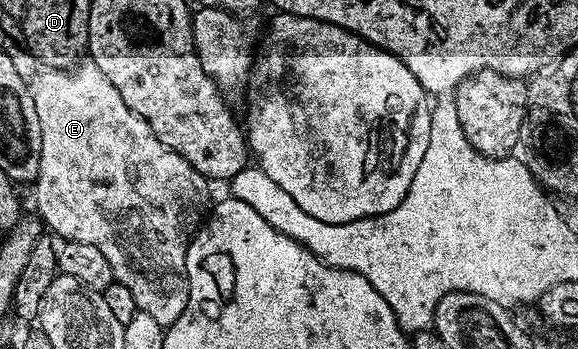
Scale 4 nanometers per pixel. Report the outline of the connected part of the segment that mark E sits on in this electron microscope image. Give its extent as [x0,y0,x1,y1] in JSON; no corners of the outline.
[31,61,210,326]

